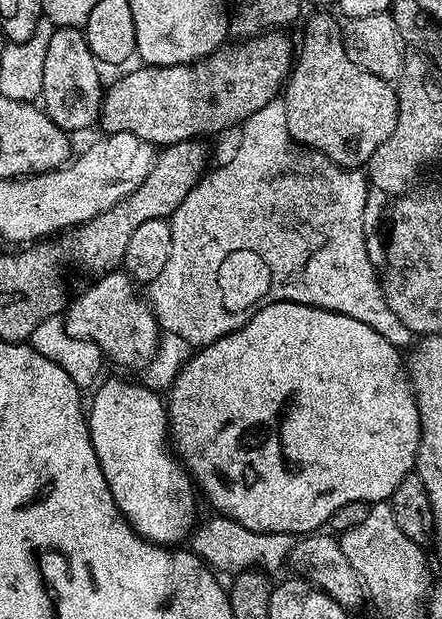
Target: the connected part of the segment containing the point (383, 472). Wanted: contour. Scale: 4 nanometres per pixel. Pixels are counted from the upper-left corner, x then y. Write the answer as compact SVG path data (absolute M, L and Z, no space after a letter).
M274 302L253 314L236 332L191 353L168 391L168 441L201 497L203 494L221 517L231 518L244 524L244 528L265 534L305 536L321 531L336 508L344 508L344 504L385 503L392 492L396 492L396 484L415 469L422 425L403 355L401 358L398 354L401 354L399 347L388 344L380 332L368 328L368 324L360 324L360 320L352 320L352 316L322 310L319 306Z

